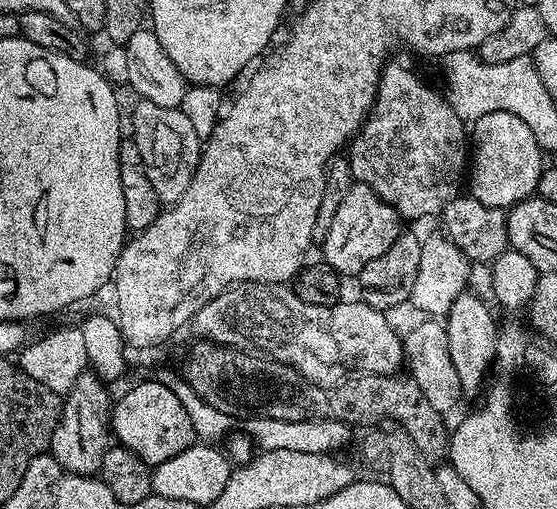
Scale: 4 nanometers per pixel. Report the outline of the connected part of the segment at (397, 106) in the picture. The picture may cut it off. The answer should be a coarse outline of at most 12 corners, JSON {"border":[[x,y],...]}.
{"border":[[393,62],[349,171],[402,220],[463,187],[467,127]]}

